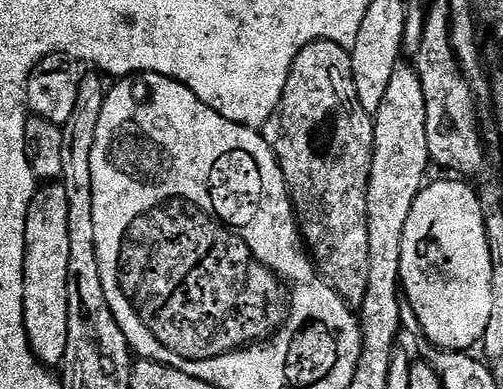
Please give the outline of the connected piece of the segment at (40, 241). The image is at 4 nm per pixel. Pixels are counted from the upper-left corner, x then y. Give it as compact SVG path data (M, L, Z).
M47 182L36 191L33 202L27 211L25 222L25 266L23 267L23 313L25 314L25 330L29 338L29 346L35 357L45 365L59 366L63 363L65 346L69 342L69 197L65 195L62 183Z

